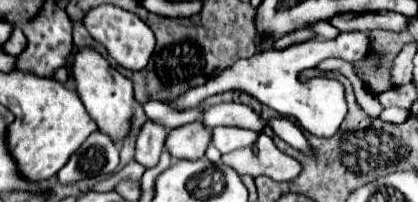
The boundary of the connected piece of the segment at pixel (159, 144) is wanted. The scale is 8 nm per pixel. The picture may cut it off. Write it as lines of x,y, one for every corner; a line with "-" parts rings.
146,121
138,141
136,141
136,161
144,165
146,169
156,167
160,161
160,153
164,151
164,141
166,141
166,129
154,121

